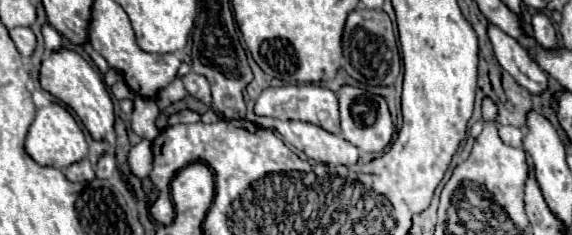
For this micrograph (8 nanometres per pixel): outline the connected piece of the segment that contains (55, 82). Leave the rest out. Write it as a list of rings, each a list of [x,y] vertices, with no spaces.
[[[70,48],[46,52],[46,56],[42,58],[42,64],[40,64],[38,80],[46,92],[50,92],[54,98],[64,102],[78,114],[78,118],[82,120],[86,130],[92,134],[92,138],[100,140],[106,136],[106,132],[110,132],[114,128],[112,100],[102,82],[102,76],[92,68],[92,64],[80,52],[70,50]]]

